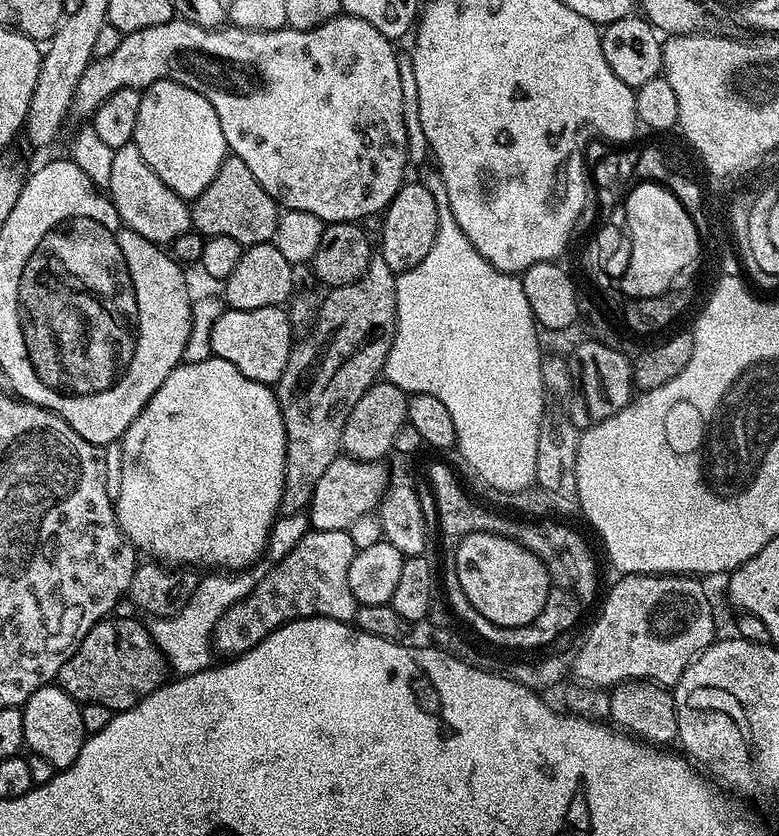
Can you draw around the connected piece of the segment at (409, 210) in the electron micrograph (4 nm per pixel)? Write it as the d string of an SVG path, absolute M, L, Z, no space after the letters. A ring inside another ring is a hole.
M406 182L384 209L382 219L384 229L380 232L380 244L378 240L378 255L394 273L414 270L414 266L430 254L430 246L434 246L438 234L438 202L434 202L434 194L430 194L424 184Z

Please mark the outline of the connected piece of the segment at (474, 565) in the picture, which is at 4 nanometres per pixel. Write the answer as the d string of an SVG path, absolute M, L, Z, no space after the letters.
M497 532L470 534L459 541L455 548L454 565L458 586L483 617L490 619L492 623L497 623L498 626L504 627L525 627L528 623L534 622L546 605L548 592L554 587L552 577L549 576L546 566L536 556L535 552L532 552L526 546L522 546L517 540L499 536Z

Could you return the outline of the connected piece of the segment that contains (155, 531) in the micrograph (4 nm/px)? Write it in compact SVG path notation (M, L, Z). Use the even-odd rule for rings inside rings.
M212 356L211 359L206 361L187 363L181 362L173 367L170 378L166 378L166 382L162 382L162 386L158 388L156 393L149 397L148 404L140 411L140 414L135 422L129 426L128 431L124 433L122 437L122 445L124 444L124 456L128 459L128 481L124 484L124 489L118 492L115 497L114 503L116 506L116 519L120 522L120 528L123 529L125 536L136 545L137 549L149 552L152 557L160 562L167 562L172 566L184 566L180 564L213 564L213 569L216 570L248 570L253 567L252 564L259 556L265 555L268 547L268 535L272 532L272 524L277 520L278 513L280 512L280 499L284 493L284 479L286 478L286 426L284 425L284 419L282 418L282 410L280 404L276 401L275 391L269 385L263 384L262 382L254 382L250 378L246 378L246 374L242 374L236 366L230 366L230 362L226 362L222 358ZM140 472L148 480L140 480Z

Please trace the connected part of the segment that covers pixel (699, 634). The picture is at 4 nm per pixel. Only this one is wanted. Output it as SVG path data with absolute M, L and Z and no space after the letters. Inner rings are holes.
M634 572L619 579L580 649L575 649L571 675L581 684L605 690L625 681L675 686L688 665L717 639L707 590L697 577L683 574Z

